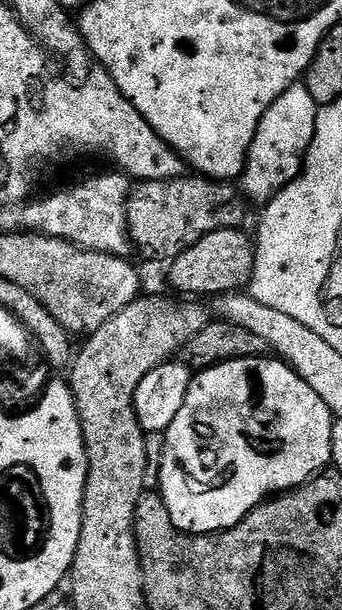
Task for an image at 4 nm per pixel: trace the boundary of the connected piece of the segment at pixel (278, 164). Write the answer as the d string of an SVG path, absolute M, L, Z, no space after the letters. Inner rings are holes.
M299 82L289 87L265 112L240 178L243 193L251 203L258 202L260 206L269 203L275 193L301 175L306 152L315 136L319 107L312 94L308 93L305 83Z

